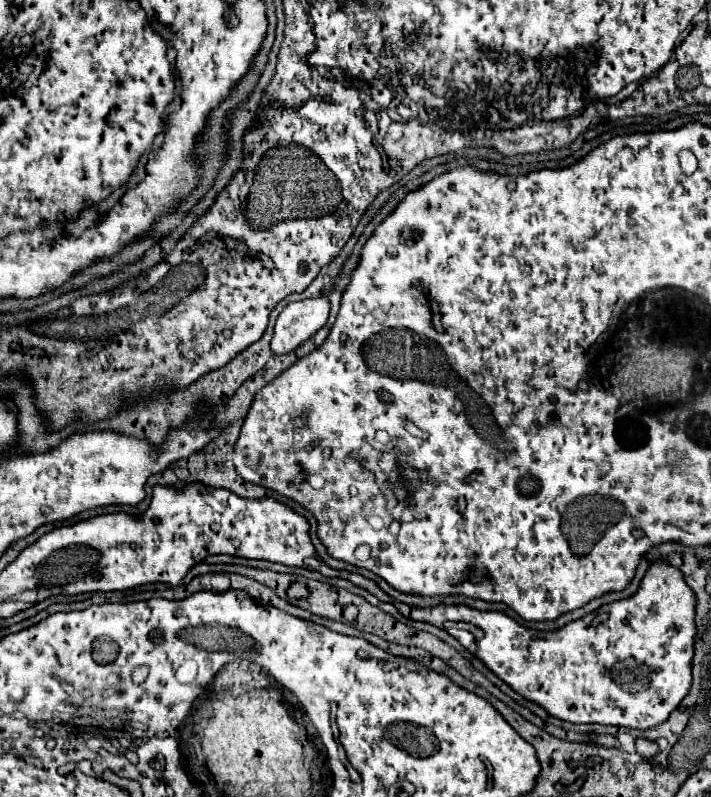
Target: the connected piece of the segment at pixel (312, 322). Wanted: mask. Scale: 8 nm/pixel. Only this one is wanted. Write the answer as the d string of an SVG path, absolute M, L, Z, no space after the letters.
M320 296L314 300L300 300L288 304L276 320L274 328L274 354L284 354L282 350L296 350L304 340L316 334L328 320L328 298Z

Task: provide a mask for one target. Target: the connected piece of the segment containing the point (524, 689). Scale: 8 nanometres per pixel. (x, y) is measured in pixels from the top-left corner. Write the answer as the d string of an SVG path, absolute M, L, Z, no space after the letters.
M656 562L644 576L640 590L620 602L606 604L598 610L598 614L608 614L606 622L590 624L588 616L582 620L570 622L556 632L542 632L522 628L512 618L502 612L480 612L468 606L434 606L434 608L412 608L406 604L398 604L398 612L410 620L430 622L438 628L446 620L460 620L476 626L476 632L470 630L450 630L468 652L480 658L502 682L506 682L514 692L528 698L530 702L542 706L548 714L574 722L574 724L610 724L610 726L628 726L646 730L662 724L672 710L682 702L692 684L692 644L694 644L694 592L684 582L680 570L668 566L668 562Z

